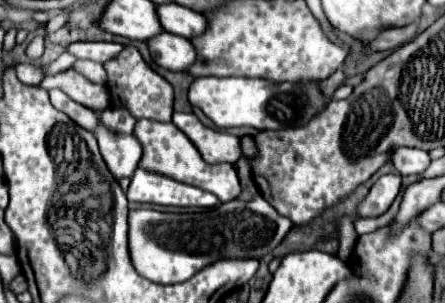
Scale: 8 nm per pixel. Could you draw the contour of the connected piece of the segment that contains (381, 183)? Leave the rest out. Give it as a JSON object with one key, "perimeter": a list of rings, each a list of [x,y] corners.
{"perimeter":[[[384,174],[376,180],[370,188],[370,194],[362,200],[364,202],[364,216],[380,216],[384,214],[394,198],[400,192],[400,176],[398,174]]]}

